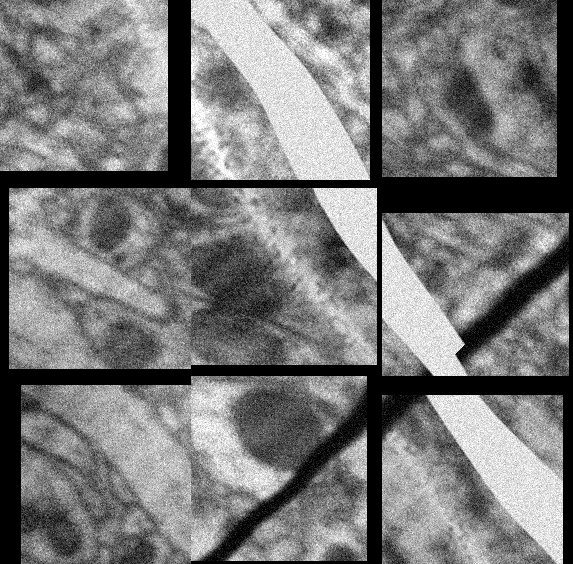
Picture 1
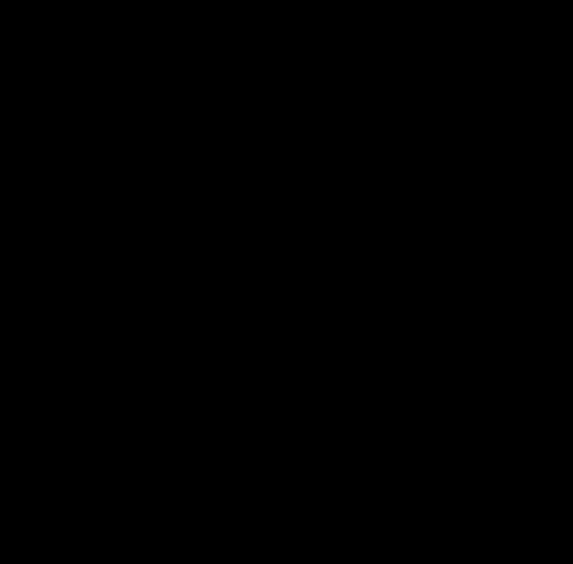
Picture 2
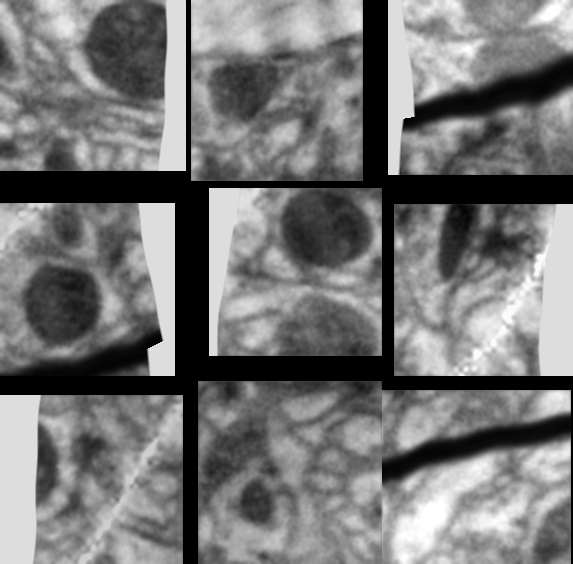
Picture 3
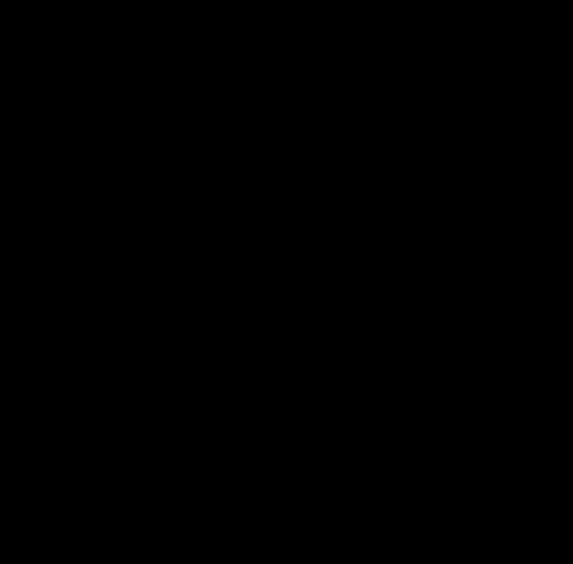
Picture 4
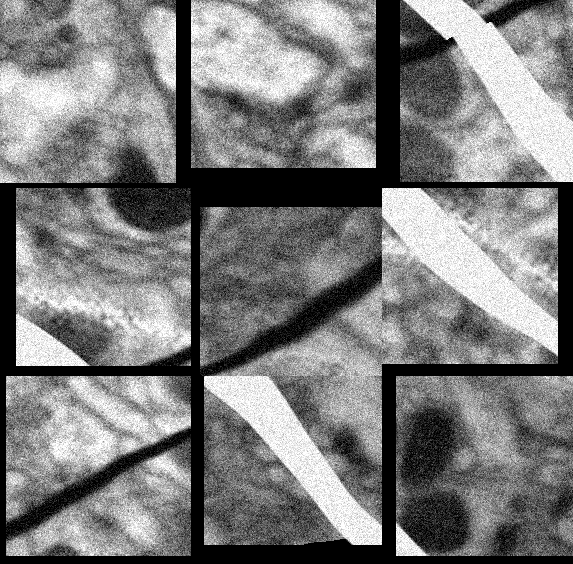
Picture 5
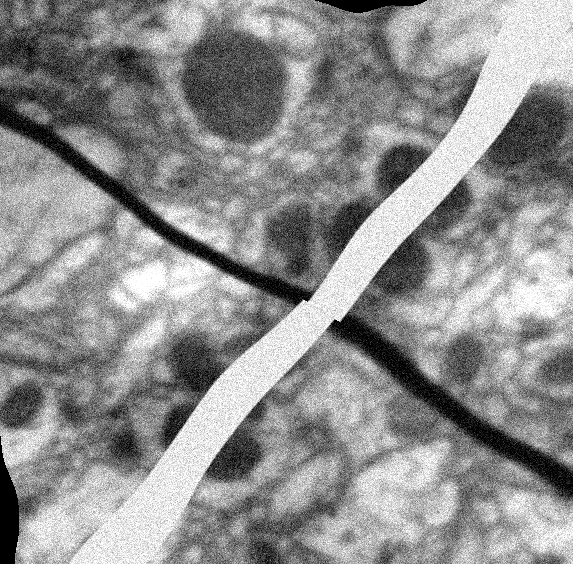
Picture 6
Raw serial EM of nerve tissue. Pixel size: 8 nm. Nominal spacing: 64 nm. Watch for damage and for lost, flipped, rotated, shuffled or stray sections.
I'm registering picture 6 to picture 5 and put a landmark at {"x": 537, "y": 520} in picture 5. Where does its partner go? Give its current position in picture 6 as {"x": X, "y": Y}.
{"x": 97, "y": 431}

